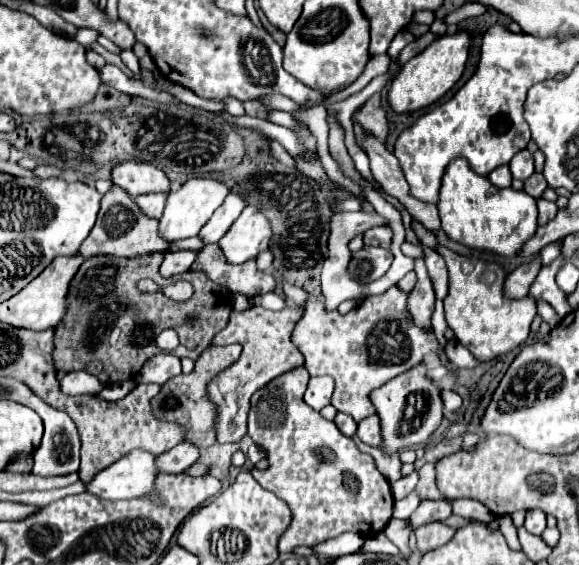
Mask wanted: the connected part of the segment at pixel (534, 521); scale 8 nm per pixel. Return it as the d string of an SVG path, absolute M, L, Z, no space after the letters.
M530 509L526 513L526 521L524 521L524 527L534 533L534 535L542 535L542 531L546 529L546 513L540 511L540 509Z

